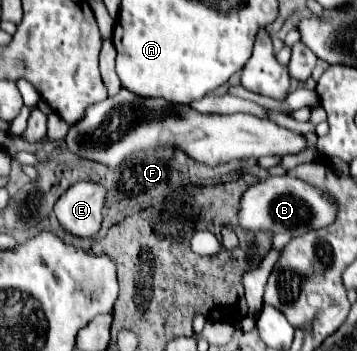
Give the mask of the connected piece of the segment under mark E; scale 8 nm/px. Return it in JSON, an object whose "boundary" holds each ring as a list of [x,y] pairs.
{"boundary":[[[74,183],[56,203],[54,213],[60,225],[78,235],[92,237],[100,231],[102,207],[106,203],[106,189],[100,183]]]}

